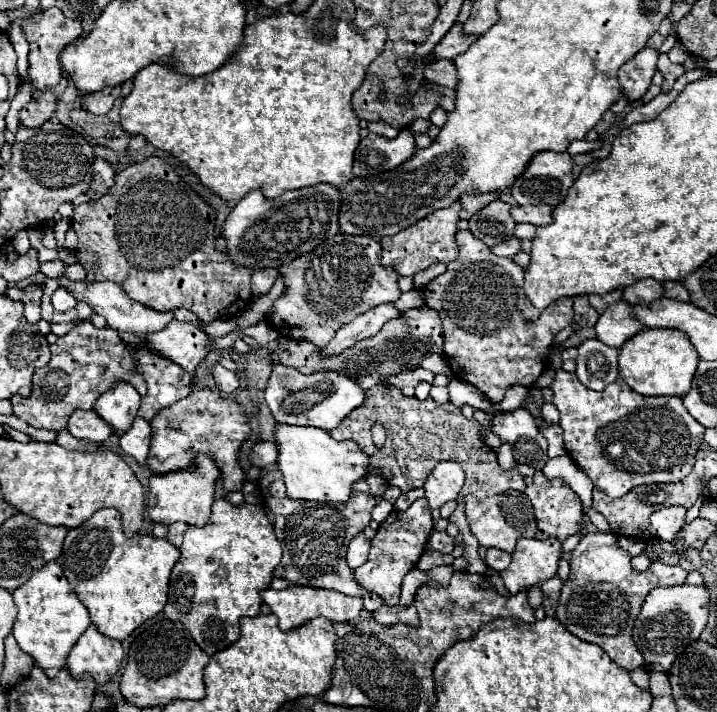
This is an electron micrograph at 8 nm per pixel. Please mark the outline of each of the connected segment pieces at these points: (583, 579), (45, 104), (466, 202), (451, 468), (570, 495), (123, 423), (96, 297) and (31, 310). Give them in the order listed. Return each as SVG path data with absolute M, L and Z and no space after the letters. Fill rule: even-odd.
M590 532L572 550L570 576L562 584L556 620L576 638L598 644L620 668L630 672L644 666L644 658L632 642L634 620L640 614L644 598L660 586L682 586L686 576L688 572L680 564L668 566L662 562L652 562L646 572L636 572L630 566L630 554L618 546L614 534Z
M46 90L38 100L32 100L20 110L20 124L36 128L46 120L50 120L54 112L56 112L56 96L50 90Z
M464 194L460 196L460 202L462 202L462 212L460 212L460 218L462 220L468 220L472 214L476 214L480 208L484 208L486 204L490 204L492 200L496 200L498 194Z
M440 462L428 476L424 492L430 508L440 508L450 500L456 500L464 486L464 470L456 462Z
M536 472L532 478L532 484L526 488L526 496L532 502L534 508L534 516L536 516L536 538L544 540L544 538L556 538L560 542L564 542L568 536L580 532L584 528L584 514L582 514L582 504L580 498L576 496L574 490L570 490L566 486L564 480L548 480L542 472Z
M116 382L112 390L100 396L94 410L102 420L106 420L112 426L112 432L116 436L122 436L132 426L138 406L140 394L136 392L136 388L132 388L132 384L126 382Z
M52 260L52 262L42 264L40 266L40 272L46 274L48 278L56 278L62 288L66 288L68 292L74 294L76 300L84 300L86 304L90 304L92 310L96 314L104 316L106 322L108 322L108 326L112 330L116 330L116 332L132 332L132 334L144 336L144 334L152 334L152 332L162 330L174 318L172 312L156 312L152 308L144 308L140 302L130 300L128 294L124 292L124 288L120 288L120 284L116 284L116 282L94 282L94 284L86 284L86 282L72 282L68 278L62 278L64 268L66 268L66 264L62 260Z
M26 286L26 288L8 288L6 296L12 300L24 302L24 318L32 324L40 320L40 298L42 298L42 288L38 286Z

